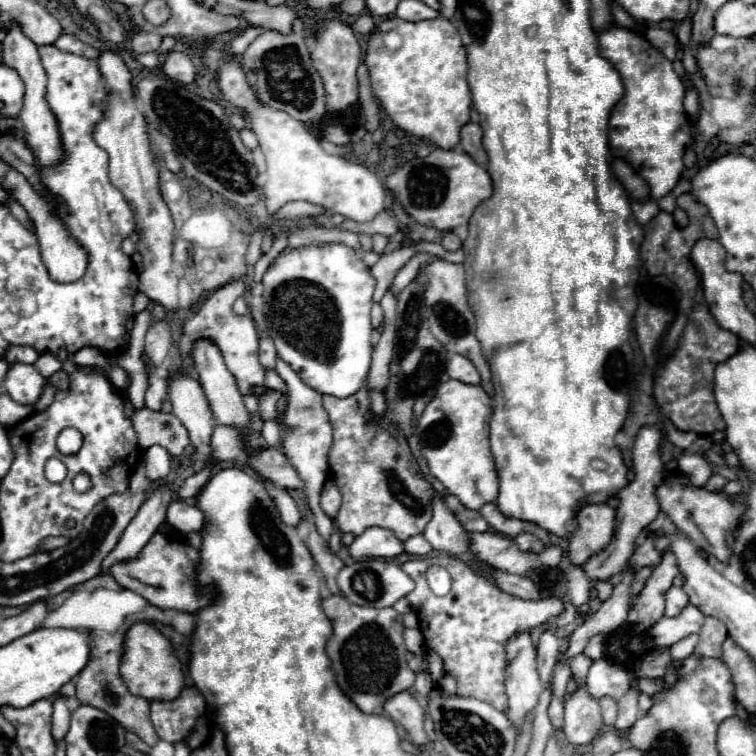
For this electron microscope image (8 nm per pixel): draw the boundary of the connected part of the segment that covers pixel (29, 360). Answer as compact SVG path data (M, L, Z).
M8 346L4 352L4 360L8 364L12 362L24 362L24 364L34 364L38 360L38 350L30 348L30 346Z

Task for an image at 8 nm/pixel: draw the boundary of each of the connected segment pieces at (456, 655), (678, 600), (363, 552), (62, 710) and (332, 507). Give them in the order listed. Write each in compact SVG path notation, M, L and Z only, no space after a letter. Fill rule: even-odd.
M436 554L434 558L414 558L402 564L402 570L410 574L416 582L416 588L406 596L410 606L416 610L420 628L426 640L428 648L434 648L442 660L444 670L452 674L458 682L458 694L460 696L474 696L478 700L484 700L492 704L496 710L506 710L506 692L504 692L504 676L506 676L506 640L512 638L512 634L518 634L520 630L532 630L544 622L548 622L554 616L560 616L564 612L564 600L562 598L542 598L542 600L522 600L512 594L506 594L492 586L492 582L474 570L470 570L464 562L450 558L448 554ZM432 564L444 566L452 576L452 590L446 596L432 594L428 582L426 582L426 570Z
M672 586L668 592L666 592L666 612L664 616L678 616L684 606L688 604L688 598L686 598L686 592L682 588L676 588Z
M368 528L364 534L356 536L348 548L354 560L364 558L394 558L404 552L402 542L386 528Z
M58 696L54 698L54 714L52 714L52 736L56 740L66 736L66 730L70 726L70 710L66 706L66 696Z
M330 476L330 478L326 480L326 484L324 484L324 490L322 490L322 500L320 500L322 510L324 510L330 518L334 518L334 516L338 514L340 502L342 502L342 494L340 494L340 490L338 490L338 484L336 484L334 476Z

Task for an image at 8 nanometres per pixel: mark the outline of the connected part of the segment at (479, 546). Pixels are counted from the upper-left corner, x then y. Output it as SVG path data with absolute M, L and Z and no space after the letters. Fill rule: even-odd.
M468 532L468 546L470 552L482 562L498 570L506 570L510 574L520 574L520 576L526 576L530 570L540 566L556 568L562 558L562 548L558 546L544 548L544 552L540 554L520 552L512 538L506 538L496 532L484 532L484 534Z

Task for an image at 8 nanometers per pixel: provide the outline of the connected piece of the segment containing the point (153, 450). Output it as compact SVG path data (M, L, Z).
M150 446L144 452L144 464L146 464L146 474L150 480L166 478L170 472L170 454L162 446Z

